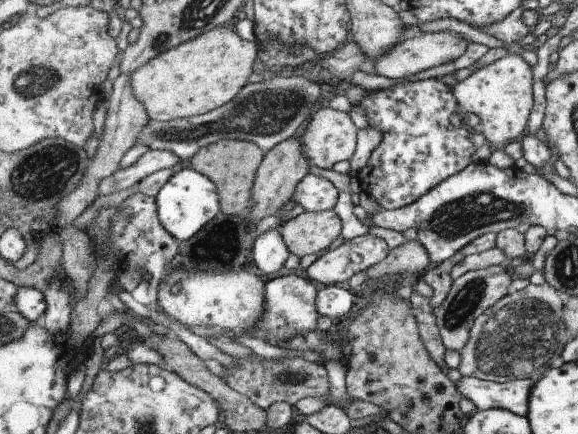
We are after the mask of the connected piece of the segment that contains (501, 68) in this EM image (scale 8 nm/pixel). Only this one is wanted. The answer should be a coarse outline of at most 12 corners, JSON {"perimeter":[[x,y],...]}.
{"perimeter":[[511,53],[454,88],[491,147],[520,140],[532,59]]}

